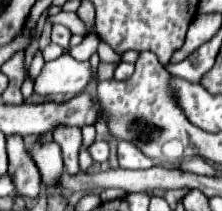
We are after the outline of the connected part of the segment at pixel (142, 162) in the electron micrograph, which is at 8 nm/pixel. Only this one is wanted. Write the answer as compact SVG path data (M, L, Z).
M124 140L118 142L118 162L120 162L122 168L132 168L132 170L154 166L152 158L144 156L140 148L136 148L134 144L124 142Z

